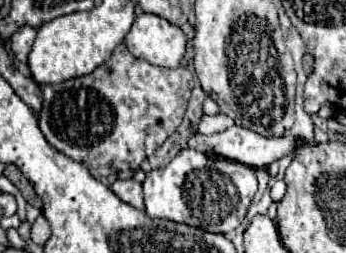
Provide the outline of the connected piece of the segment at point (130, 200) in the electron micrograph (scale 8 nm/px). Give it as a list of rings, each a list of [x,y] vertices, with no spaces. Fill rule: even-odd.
[[[118,179],[112,183],[110,187],[124,203],[136,207],[136,209],[144,209],[144,199],[142,199],[142,185],[136,183],[134,179]]]

